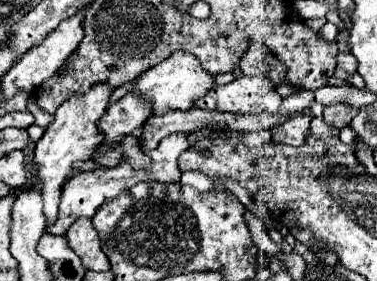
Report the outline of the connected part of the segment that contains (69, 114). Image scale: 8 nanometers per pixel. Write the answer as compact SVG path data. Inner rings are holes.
M100 83L94 89L90 89L88 93L74 95L68 101L64 101L58 107L58 111L54 113L54 121L46 127L42 139L36 143L34 165L36 165L36 177L38 177L40 185L32 185L32 189L38 189L42 193L46 225L54 223L54 219L58 215L62 187L72 175L72 169L74 169L72 165L78 161L92 159L92 153L102 143L102 135L96 129L96 121L104 115L110 93L112 93L112 89L106 83Z

